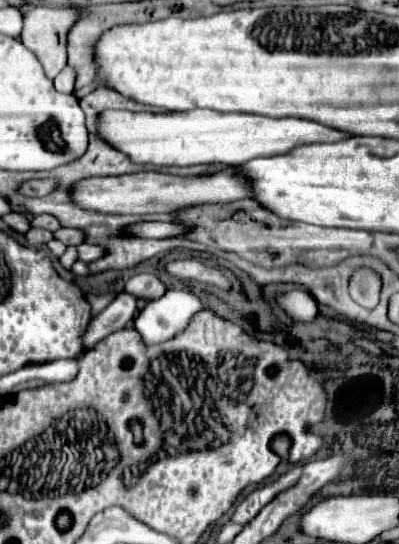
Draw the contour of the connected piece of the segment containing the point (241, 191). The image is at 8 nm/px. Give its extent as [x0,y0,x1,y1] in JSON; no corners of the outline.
[70,168,248,214]

